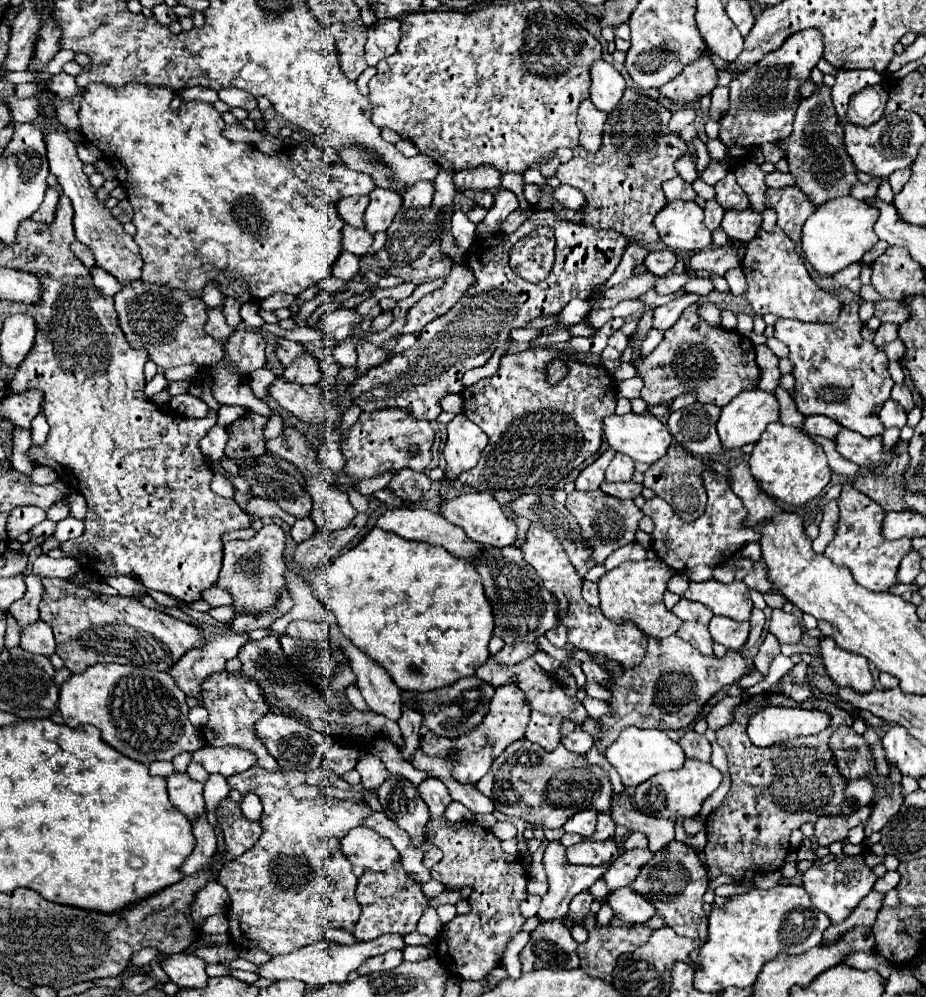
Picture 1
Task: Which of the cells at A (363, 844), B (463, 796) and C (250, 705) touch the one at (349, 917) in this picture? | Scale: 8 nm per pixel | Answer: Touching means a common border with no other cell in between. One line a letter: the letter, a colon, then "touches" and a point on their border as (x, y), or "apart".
A: touches (341, 848)
B: apart
C: touches (267, 768)

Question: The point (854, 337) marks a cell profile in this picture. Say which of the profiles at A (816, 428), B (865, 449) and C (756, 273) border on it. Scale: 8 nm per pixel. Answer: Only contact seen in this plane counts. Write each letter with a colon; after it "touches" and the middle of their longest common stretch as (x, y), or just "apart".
A: touches (827, 417)
B: touches (860, 433)
C: touches (812, 322)

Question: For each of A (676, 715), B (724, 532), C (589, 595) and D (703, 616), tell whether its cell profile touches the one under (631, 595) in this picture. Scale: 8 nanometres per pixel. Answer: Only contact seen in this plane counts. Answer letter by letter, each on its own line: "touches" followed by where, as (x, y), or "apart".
A: touches (662, 637)
B: touches (665, 563)
C: touches (598, 594)
D: touches (676, 615)

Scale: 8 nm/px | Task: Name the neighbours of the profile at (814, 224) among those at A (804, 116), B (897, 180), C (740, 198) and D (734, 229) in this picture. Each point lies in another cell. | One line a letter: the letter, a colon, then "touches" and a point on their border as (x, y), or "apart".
A: touches (832, 199)
B: apart
C: apart
D: apart

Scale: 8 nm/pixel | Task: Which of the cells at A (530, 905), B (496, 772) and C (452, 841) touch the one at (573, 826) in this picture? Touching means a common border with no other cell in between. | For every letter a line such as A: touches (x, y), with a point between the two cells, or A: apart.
A: apart
B: touches (580, 811)
C: apart

